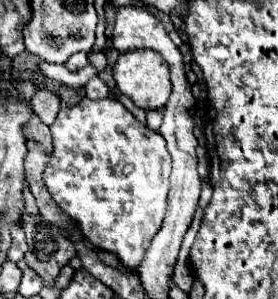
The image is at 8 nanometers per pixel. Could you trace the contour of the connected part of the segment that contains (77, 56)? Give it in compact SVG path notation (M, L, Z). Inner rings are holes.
M74 53L74 57L70 57L70 61L64 63L70 71L78 71L84 65L88 65L88 53Z

